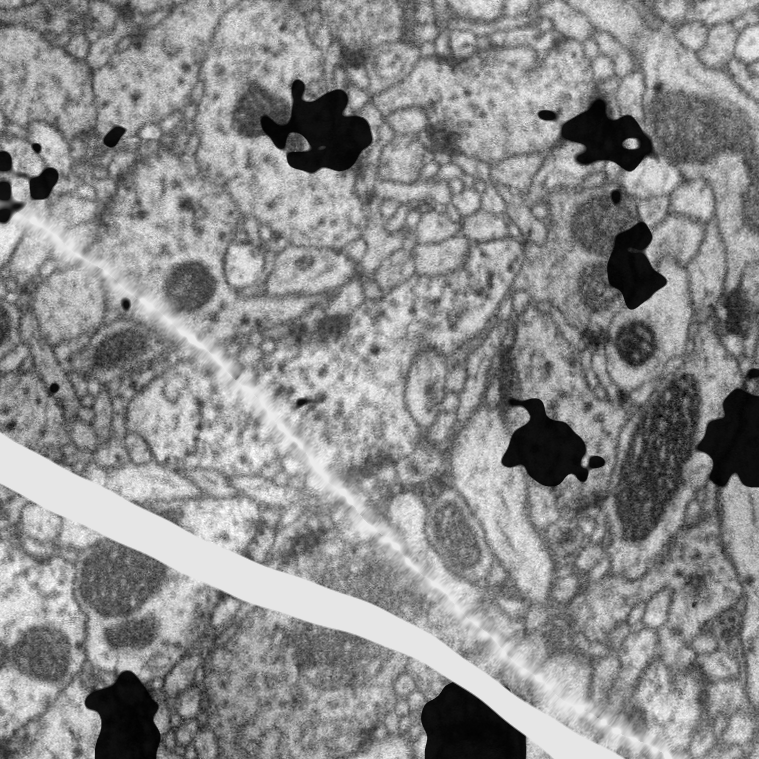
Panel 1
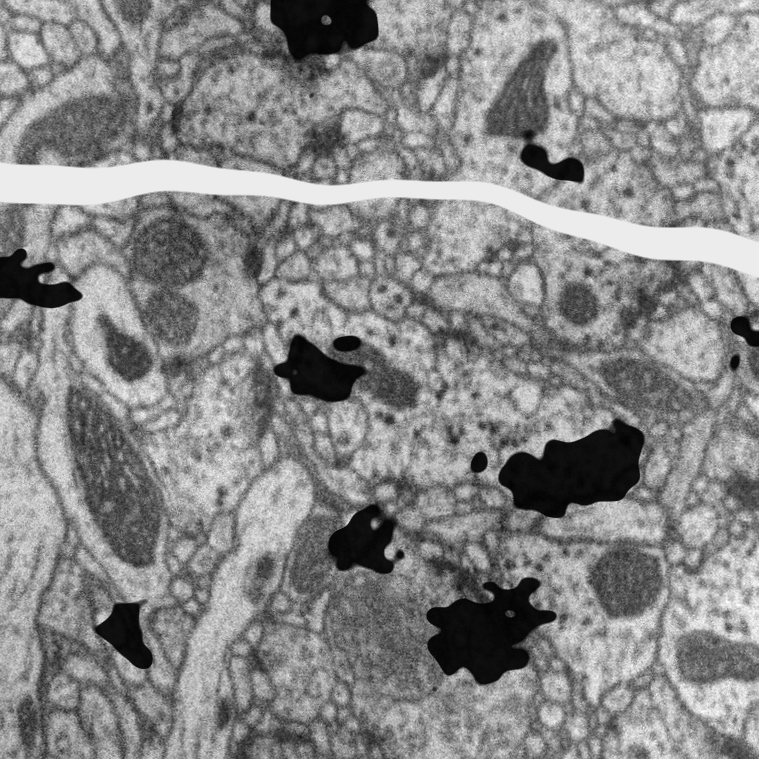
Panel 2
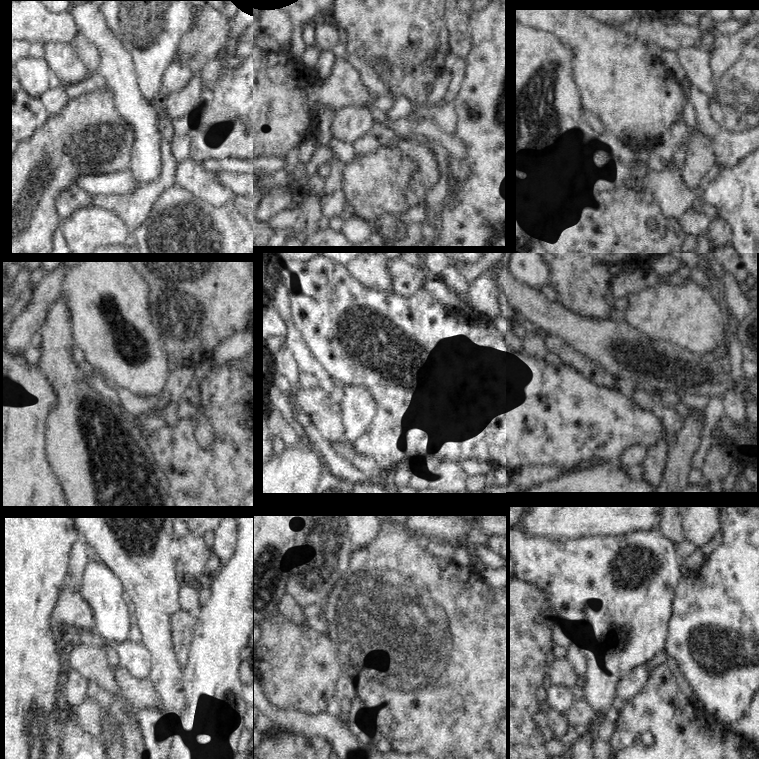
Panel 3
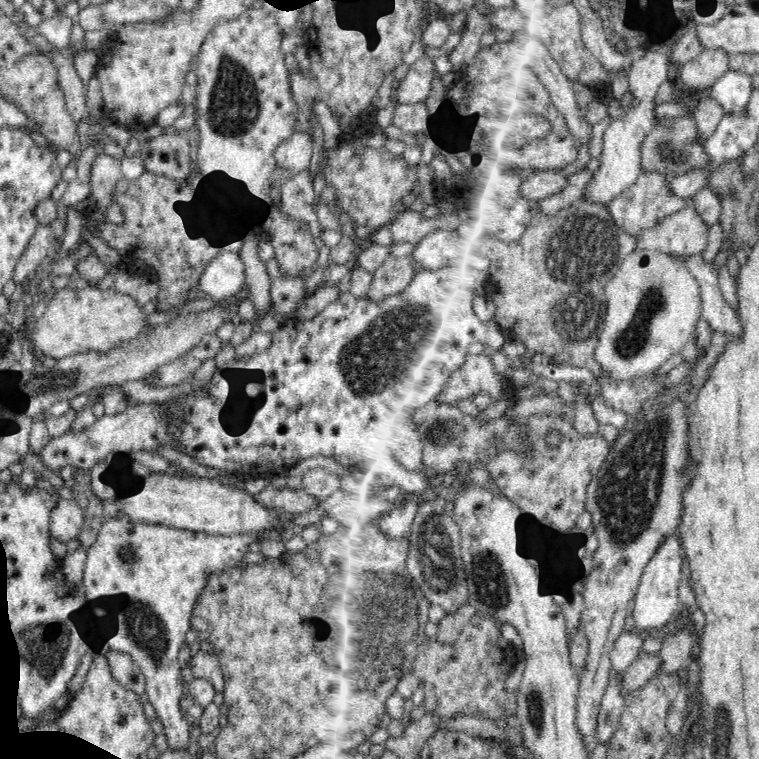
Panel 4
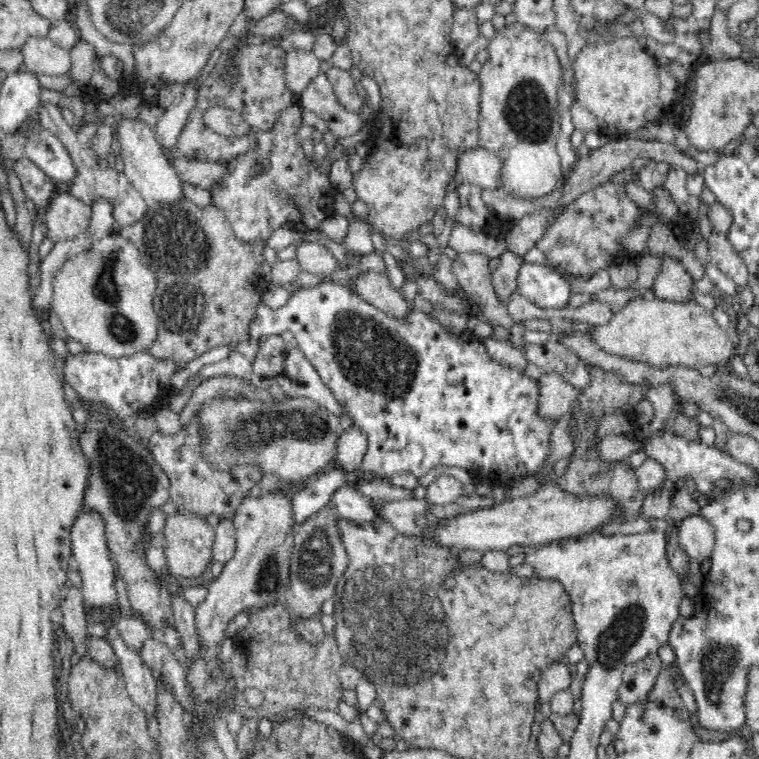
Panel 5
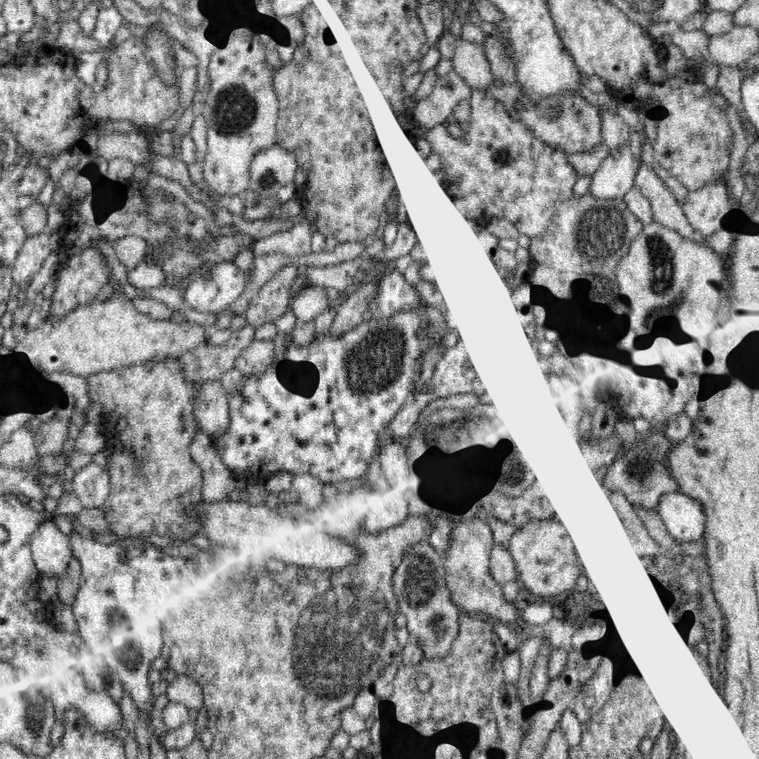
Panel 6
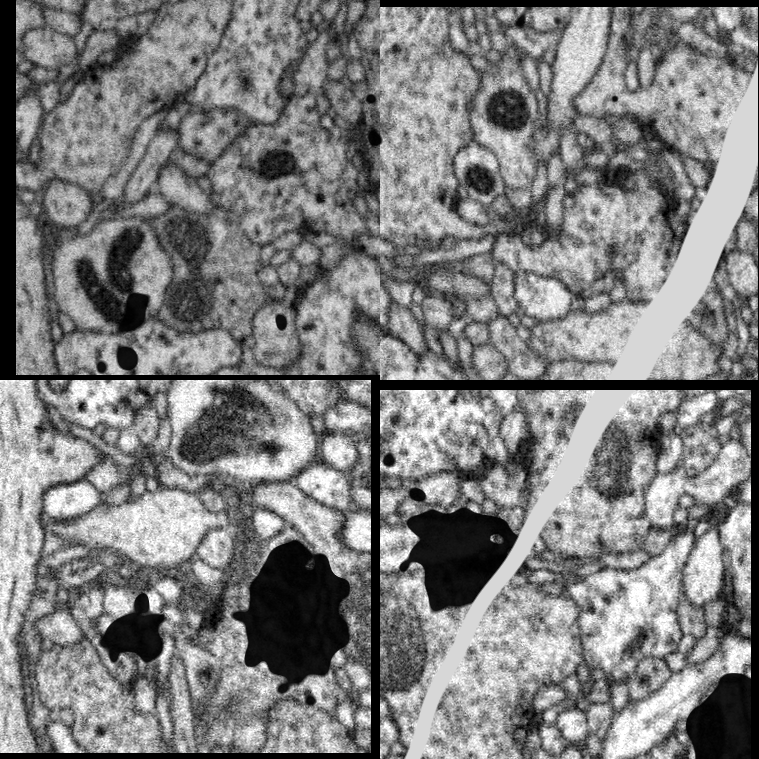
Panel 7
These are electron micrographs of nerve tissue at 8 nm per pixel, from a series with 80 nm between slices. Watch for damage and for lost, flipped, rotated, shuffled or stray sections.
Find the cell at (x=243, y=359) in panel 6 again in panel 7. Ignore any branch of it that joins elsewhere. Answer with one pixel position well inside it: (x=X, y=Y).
(x=489, y=364)

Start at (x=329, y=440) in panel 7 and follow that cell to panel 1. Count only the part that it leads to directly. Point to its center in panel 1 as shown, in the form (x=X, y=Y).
(x=424, y=389)

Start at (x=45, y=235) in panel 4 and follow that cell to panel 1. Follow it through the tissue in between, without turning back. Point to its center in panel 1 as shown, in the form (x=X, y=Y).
(x=33, y=249)

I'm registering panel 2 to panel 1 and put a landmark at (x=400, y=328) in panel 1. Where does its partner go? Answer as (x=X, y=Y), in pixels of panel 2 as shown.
(x=376, y=357)

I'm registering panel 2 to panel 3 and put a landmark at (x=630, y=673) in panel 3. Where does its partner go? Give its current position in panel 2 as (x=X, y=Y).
(x=624, y=689)

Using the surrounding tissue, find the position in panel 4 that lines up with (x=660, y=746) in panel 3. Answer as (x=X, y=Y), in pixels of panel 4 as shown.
(x=105, y=736)

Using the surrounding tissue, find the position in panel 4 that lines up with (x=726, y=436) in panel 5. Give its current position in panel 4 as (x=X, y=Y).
(x=35, y=427)

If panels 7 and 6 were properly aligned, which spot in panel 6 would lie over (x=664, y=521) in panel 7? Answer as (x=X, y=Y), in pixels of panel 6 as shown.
(x=88, y=511)

